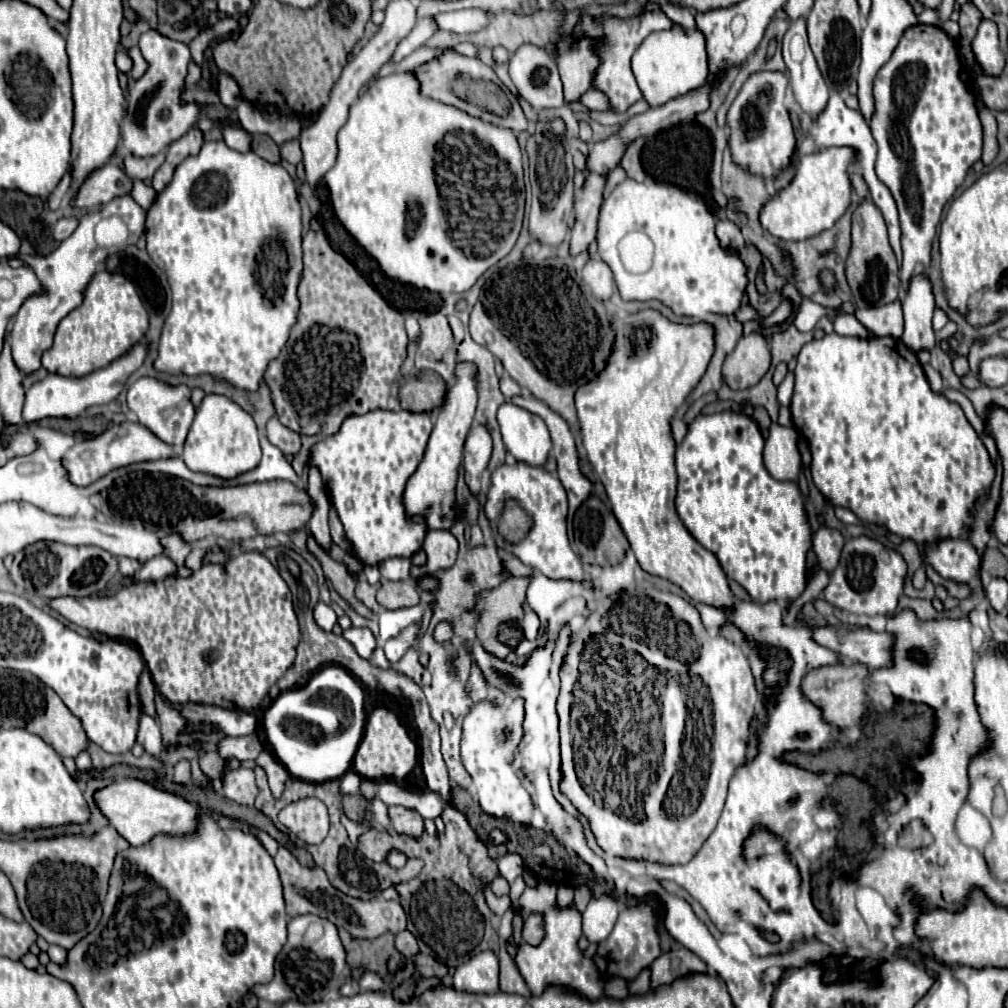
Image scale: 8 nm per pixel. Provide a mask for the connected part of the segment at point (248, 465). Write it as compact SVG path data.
M207 395L201 403L201 409L195 415L195 421L185 441L185 465L191 471L207 473L221 479L235 479L237 475L255 469L255 465L259 465L259 457L259 431L251 415L223 395Z

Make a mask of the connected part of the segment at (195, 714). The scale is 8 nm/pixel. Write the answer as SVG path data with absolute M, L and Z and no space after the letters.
M183 703L179 709L183 719L189 721L211 721L215 725L219 725L219 729L231 737L239 737L239 735L249 735L257 731L257 717L249 711L229 711L229 709L221 709L221 707L213 707L213 705L199 705L199 703Z

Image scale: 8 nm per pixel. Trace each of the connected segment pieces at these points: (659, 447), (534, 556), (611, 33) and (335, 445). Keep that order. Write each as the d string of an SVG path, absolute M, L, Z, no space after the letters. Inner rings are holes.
M656 311L649 313L632 314L627 319L615 317L615 353L611 355L611 361L607 369L599 375L597 381L591 381L591 385L585 385L577 393L577 401L581 405L579 409L579 421L581 421L581 435L583 435L583 449L587 453L587 459L591 461L599 481L603 483L611 511L615 519L619 521L627 541L631 543L631 549L641 565L643 571L649 575L663 577L677 587L681 587L693 601L723 609L731 613L735 595L729 589L727 575L719 563L719 559L707 551L703 545L691 537L691 533L685 529L681 519L675 511L675 487L677 487L677 473L675 473L675 441L669 431L669 421L675 415L677 407L685 401L685 397L691 393L691 389L699 383L703 377L703 369L707 369L711 353L713 353L713 329L709 325L697 323L693 327L689 325L677 325L665 319ZM648 327L651 331L651 341L645 349L633 349L631 335L637 328Z
M515 463L515 465L501 465L491 475L493 485L487 497L487 511L493 519L493 525L499 521L503 513L505 501L513 499L517 505L531 517L533 525L527 535L519 543L507 543L503 537L497 537L499 547L511 551L517 559L525 565L533 567L535 571L543 573L549 579L565 579L565 581L581 581L591 583L589 573L583 569L577 553L573 553L569 539L567 539L567 495L559 479L549 475L545 469L531 469L531 465Z
M657 9L657 11L643 11L639 15L629 15L625 19L621 19L621 17L609 17L609 15L591 17L587 13L583 13L579 17L577 25L571 31L573 43L581 41L583 37L587 37L591 41L597 41L597 39L603 41L599 47L593 47L595 55L599 57L599 67L595 71L595 77L593 77L593 85L591 87L593 89L599 89L599 91L603 91L607 95L611 111L625 113L629 109L631 101L643 99L643 93L639 91L637 81L635 81L635 75L631 71L631 55L635 53L635 49L643 43L643 39L649 33L661 31L661 29L671 29L671 27L673 27L673 21L661 9Z
M377 409L361 417L347 417L339 433L319 441L311 451L309 463L319 467L351 549L365 565L379 565L391 557L411 557L423 545L427 529L419 521L403 517L399 497L403 481L423 457L431 429L429 413Z

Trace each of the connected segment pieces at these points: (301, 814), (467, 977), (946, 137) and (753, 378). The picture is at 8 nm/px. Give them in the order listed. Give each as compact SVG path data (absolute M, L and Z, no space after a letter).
M317 798L295 801L283 807L277 819L305 843L321 843L329 831L327 807Z
M483 951L459 965L453 973L455 991L497 993L499 991L499 957L495 951Z
M915 25L903 33L889 63L885 63L879 69L873 83L875 111L871 115L869 125L879 147L875 173L877 179L889 187L897 203L899 225L901 225L901 247L903 247L901 281L905 289L909 287L909 281L917 273L917 269L927 267L931 261L931 241L937 233L937 225L941 221L945 203L953 197L955 189L963 183L973 163L981 159L983 127L977 115L979 109L975 105L979 93L977 89L969 91L967 85L959 79L961 69L963 63L957 45L951 37L945 35L945 31L933 25Z
M761 333L741 335L723 365L723 379L731 389L747 389L761 381L771 365L769 341Z

